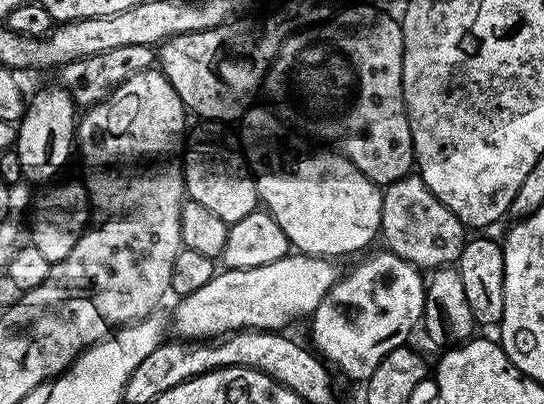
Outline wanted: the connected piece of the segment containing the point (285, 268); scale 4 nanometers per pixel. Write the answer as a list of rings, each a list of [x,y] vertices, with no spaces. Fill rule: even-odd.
[[[299,252],[289,253],[288,257],[282,260],[274,260],[274,264],[262,264],[262,268],[240,268],[238,270],[230,270],[227,268],[221,269],[216,275],[210,280],[210,284],[202,284],[202,288],[198,288],[198,292],[190,292],[189,294],[183,295],[179,299],[180,302],[176,306],[176,311],[172,314],[172,326],[170,322],[170,330],[172,330],[177,339],[180,340],[216,340],[221,336],[227,336],[238,330],[271,330],[273,332],[283,331],[284,326],[291,324],[295,318],[303,316],[311,316],[313,312],[318,308],[318,304],[322,304],[322,300],[330,292],[330,288],[335,282],[339,282],[342,277],[342,270],[336,267],[337,263],[331,258],[316,258],[312,254],[301,254]]]

